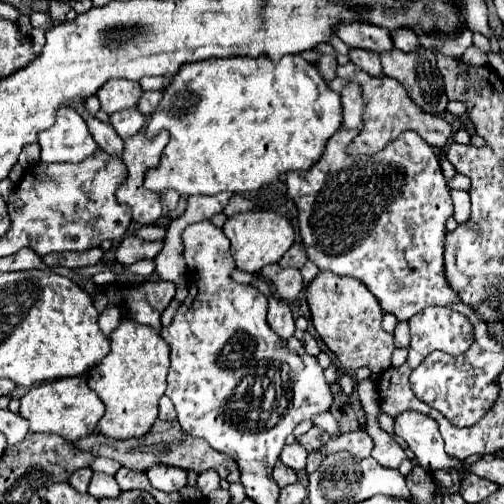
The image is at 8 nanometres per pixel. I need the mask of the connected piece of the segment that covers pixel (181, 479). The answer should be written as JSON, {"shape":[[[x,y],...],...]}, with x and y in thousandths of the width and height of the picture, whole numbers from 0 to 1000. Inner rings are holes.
{"shape":[[[304,925],[292,933],[292,948],[304,968],[319,976],[351,976],[363,964],[371,964],[371,937],[339,925]]]}

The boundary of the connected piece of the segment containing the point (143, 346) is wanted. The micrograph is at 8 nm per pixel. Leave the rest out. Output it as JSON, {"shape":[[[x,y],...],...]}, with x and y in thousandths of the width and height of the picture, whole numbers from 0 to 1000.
{"shape":[[[240,631],[236,647],[220,659],[220,698],[196,726],[173,738],[177,770],[208,802],[208,821],[192,849],[200,861],[248,873],[276,869],[296,857],[312,833],[312,798],[327,782],[335,738],[335,687],[323,679],[312,655],[300,647],[276,647],[276,639],[252,639]]]}

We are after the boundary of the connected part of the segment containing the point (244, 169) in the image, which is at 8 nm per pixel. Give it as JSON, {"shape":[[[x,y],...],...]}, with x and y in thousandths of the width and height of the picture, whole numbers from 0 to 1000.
{"shape":[[[562,111],[546,131],[538,131],[530,119],[502,119],[502,115],[411,115],[403,123],[379,123],[355,139],[355,147],[343,151],[339,171],[323,183],[323,198],[315,202],[308,226],[296,238],[292,250],[292,270],[308,270],[315,258],[335,258],[339,278],[327,290],[319,306],[319,321],[312,333],[296,337],[288,349],[288,373],[323,385],[331,377],[351,377],[363,389],[383,389],[383,385],[435,385],[435,381],[462,381],[462,385],[482,385],[518,373],[522,365],[534,365],[550,357],[558,345],[577,341],[577,337],[613,337],[633,313],[641,310],[645,286],[673,258],[673,246],[681,242],[681,214],[677,214],[677,194],[669,183],[661,183],[641,151],[633,147],[629,131],[601,119],[597,111]]]}

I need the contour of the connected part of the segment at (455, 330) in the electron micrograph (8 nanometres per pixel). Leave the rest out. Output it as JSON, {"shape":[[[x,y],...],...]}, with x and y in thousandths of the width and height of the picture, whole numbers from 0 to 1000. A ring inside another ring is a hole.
{"shape":[[[847,611],[823,623],[812,635],[815,651],[815,687],[812,710],[823,710],[823,726],[839,718],[831,702],[815,702],[815,694],[879,694],[897,706],[907,706],[935,687],[938,645],[919,627],[883,611]]]}

